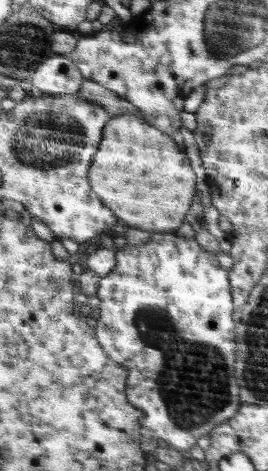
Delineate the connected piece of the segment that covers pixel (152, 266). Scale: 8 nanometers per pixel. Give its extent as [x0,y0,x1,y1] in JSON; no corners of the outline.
[95,232,243,454]

